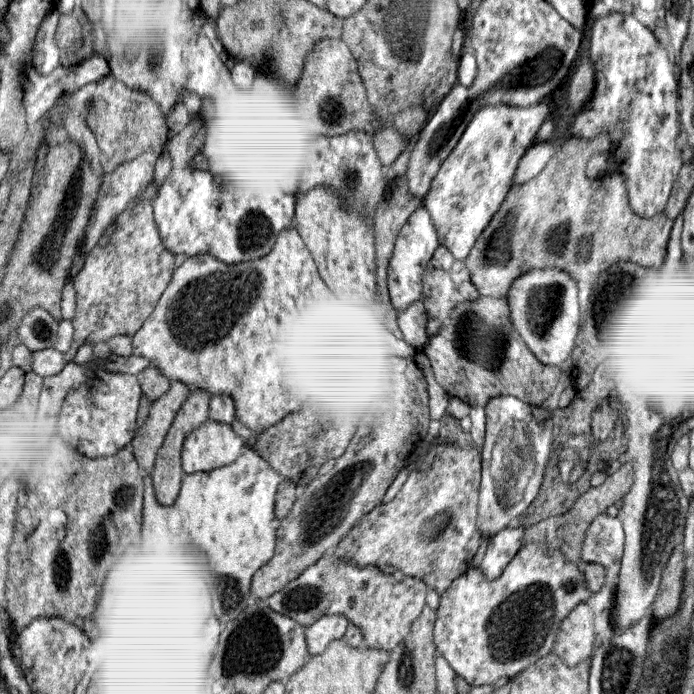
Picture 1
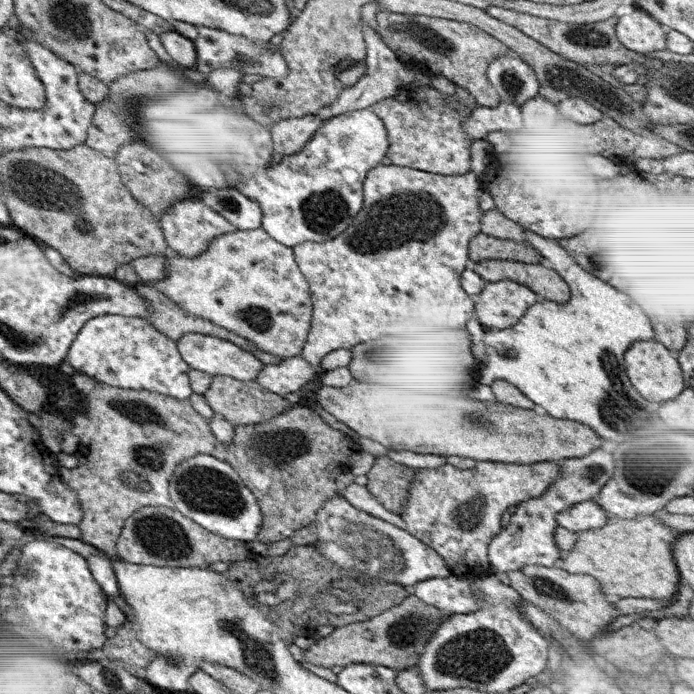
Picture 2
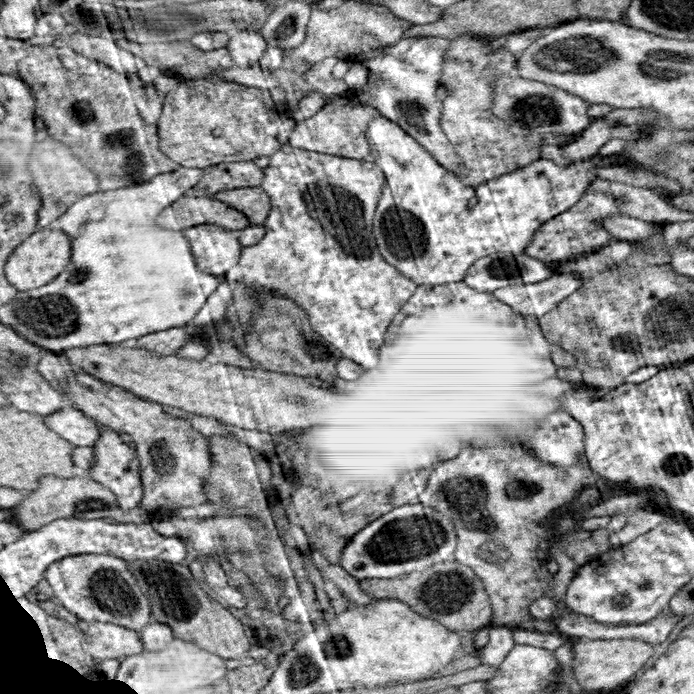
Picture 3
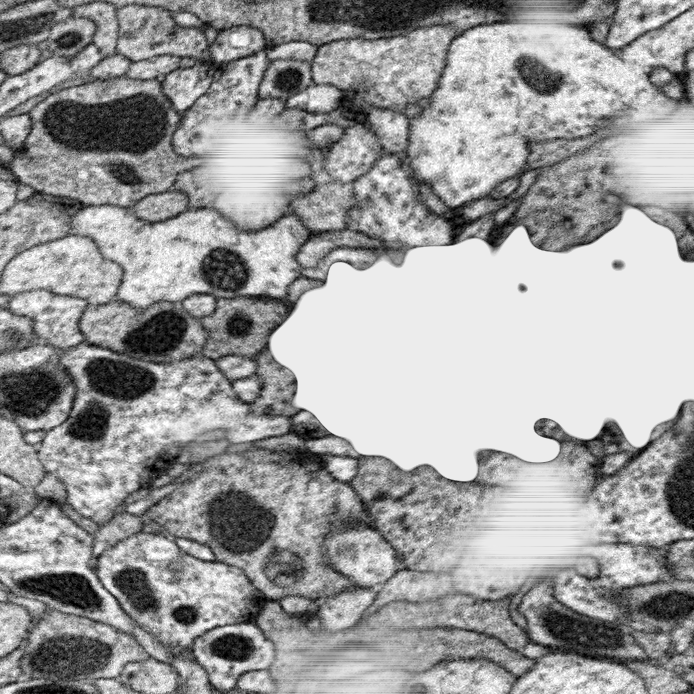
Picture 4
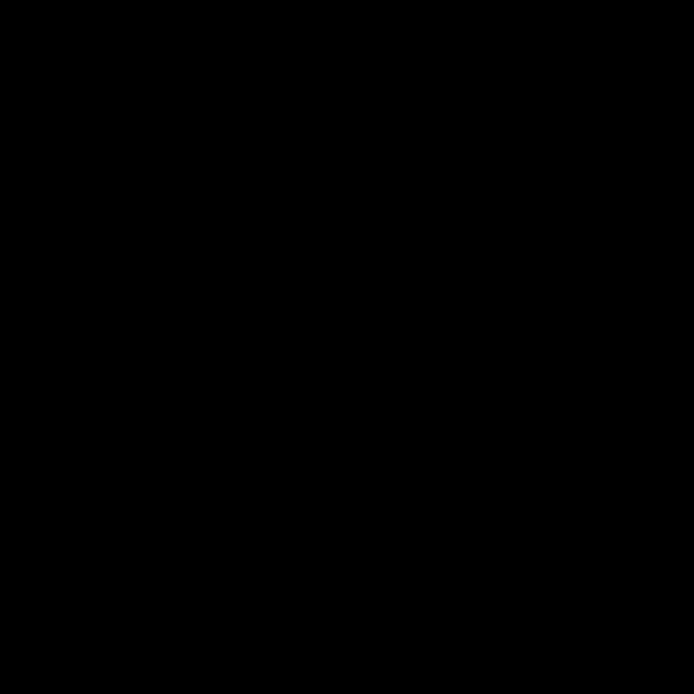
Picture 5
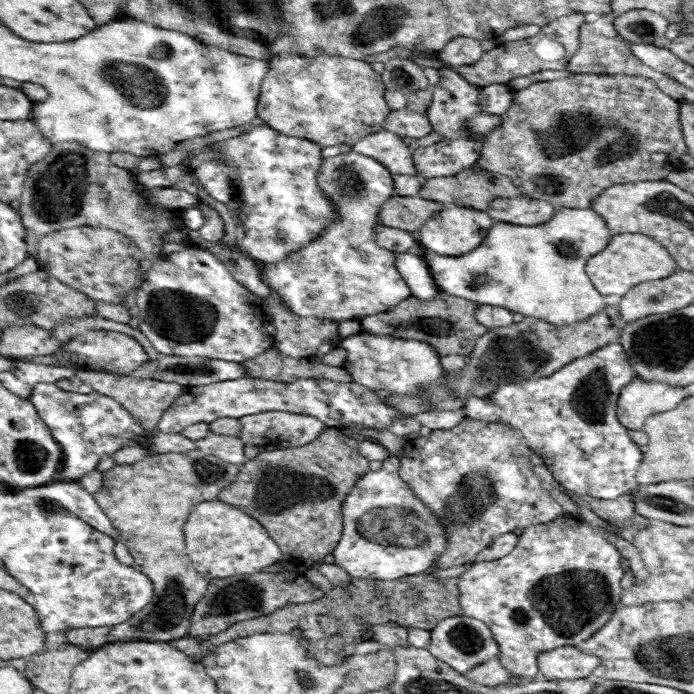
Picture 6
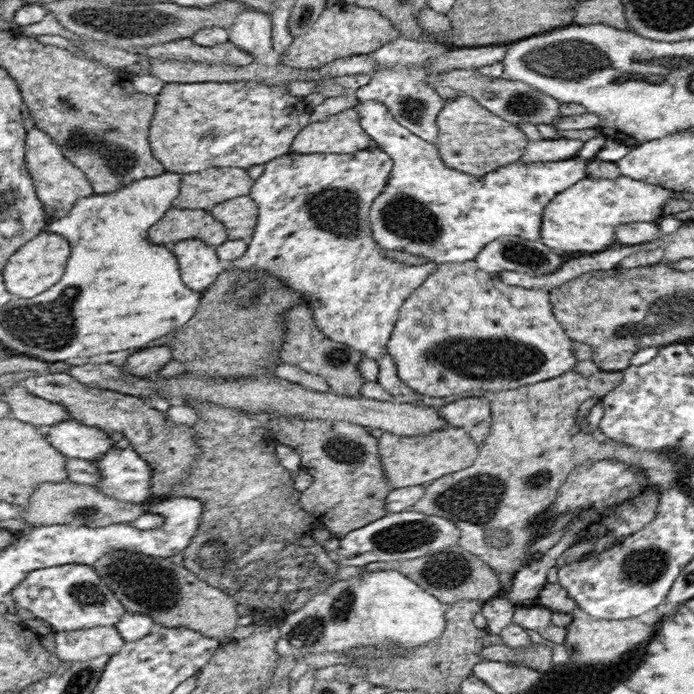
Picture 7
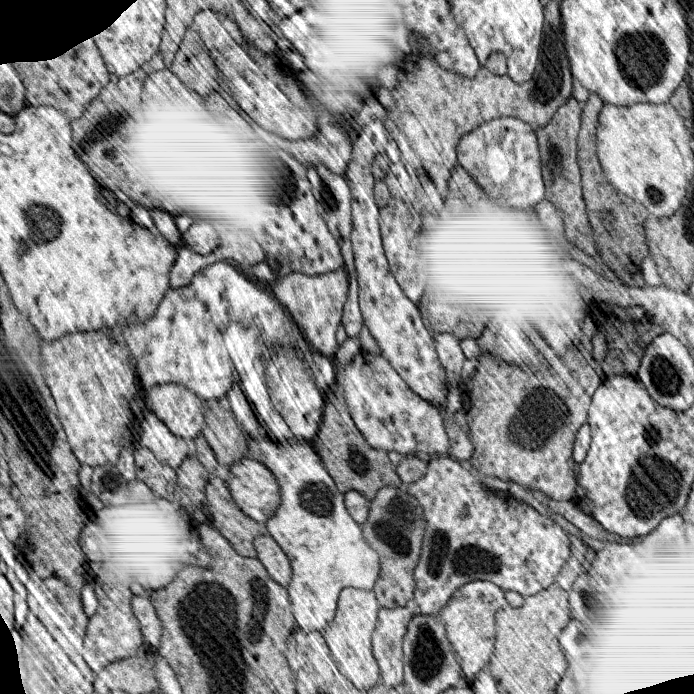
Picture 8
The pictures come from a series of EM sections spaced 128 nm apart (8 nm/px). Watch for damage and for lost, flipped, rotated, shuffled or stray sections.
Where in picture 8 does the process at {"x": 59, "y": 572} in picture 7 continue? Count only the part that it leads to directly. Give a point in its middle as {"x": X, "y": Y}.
{"x": 642, "y": 457}

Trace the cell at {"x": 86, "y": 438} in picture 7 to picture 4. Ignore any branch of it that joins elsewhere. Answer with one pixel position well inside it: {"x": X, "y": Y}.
{"x": 28, "y": 385}

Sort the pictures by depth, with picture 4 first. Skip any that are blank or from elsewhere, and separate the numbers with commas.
4, 8, 6, 1, 2, 3, 7

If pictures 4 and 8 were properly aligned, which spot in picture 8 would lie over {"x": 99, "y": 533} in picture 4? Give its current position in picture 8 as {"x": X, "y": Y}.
{"x": 597, "y": 531}

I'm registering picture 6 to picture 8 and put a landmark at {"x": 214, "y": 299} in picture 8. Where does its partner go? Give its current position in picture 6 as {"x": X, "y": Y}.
{"x": 269, "y": 223}

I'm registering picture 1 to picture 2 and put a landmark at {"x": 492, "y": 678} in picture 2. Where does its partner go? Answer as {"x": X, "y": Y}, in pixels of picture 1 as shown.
{"x": 522, "y": 653}

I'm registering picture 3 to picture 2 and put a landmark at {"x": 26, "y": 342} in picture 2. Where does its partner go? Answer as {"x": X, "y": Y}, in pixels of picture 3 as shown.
{"x": 638, "y": 471}

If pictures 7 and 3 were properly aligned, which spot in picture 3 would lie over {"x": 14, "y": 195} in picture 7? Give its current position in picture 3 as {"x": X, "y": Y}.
{"x": 17, "y": 190}

